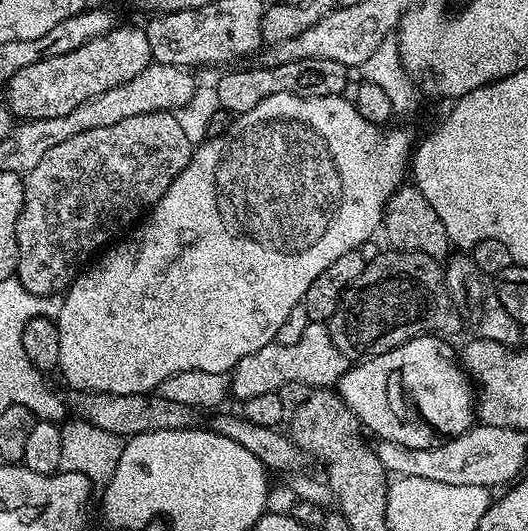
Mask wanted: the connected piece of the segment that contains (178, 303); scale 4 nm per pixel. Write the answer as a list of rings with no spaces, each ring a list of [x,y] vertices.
[[[277,93],[268,95],[268,99],[260,99],[260,103],[252,107],[252,111],[237,114],[224,135],[201,142],[191,152],[188,167],[184,167],[184,171],[180,171],[180,175],[172,179],[172,187],[164,191],[164,195],[129,230],[128,235],[111,244],[89,268],[79,273],[70,284],[70,288],[65,290],[64,308],[58,312],[56,318],[60,335],[58,369],[63,379],[74,391],[150,395],[157,390],[160,383],[164,383],[164,379],[180,371],[229,374],[240,363],[240,359],[244,359],[244,355],[260,351],[260,347],[271,344],[277,338],[284,319],[292,315],[292,307],[305,302],[308,287],[312,287],[312,279],[316,279],[316,275],[320,275],[320,271],[324,271],[328,263],[340,259],[340,255],[361,250],[361,245],[374,232],[379,232],[390,197],[407,180],[408,162],[412,157],[409,131],[389,129],[368,123],[368,119],[364,119],[364,115],[356,111],[353,100],[342,95],[301,97],[291,93]]]

